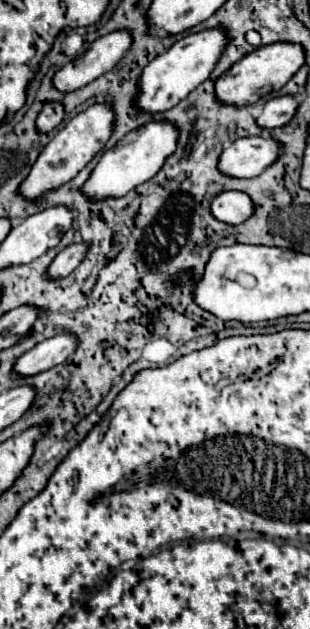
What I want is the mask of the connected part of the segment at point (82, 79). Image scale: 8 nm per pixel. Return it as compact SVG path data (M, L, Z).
M115 30L97 38L85 54L77 56L55 74L53 84L59 92L73 92L83 88L97 76L109 72L109 68L113 68L125 56L131 44L133 36L129 30Z

